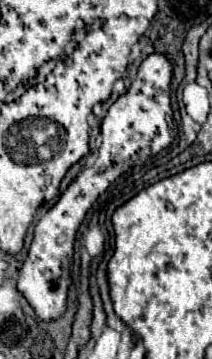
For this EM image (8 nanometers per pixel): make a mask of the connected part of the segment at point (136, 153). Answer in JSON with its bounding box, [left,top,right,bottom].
[17,53,173,321]

